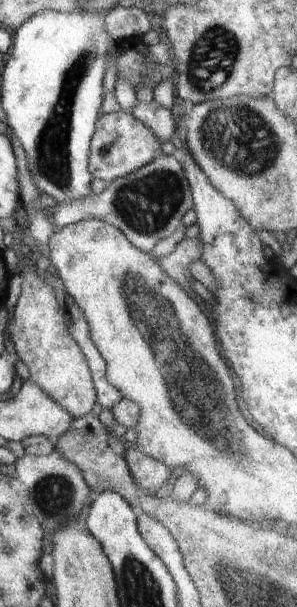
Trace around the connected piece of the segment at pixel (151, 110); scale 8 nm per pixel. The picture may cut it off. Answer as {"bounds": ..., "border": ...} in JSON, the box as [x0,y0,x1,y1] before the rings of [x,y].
{"bounds":[132,98,175,141],"border":[[[136,98],[135,106],[132,108],[132,114],[144,122],[150,130],[154,130],[156,138],[167,141],[175,132],[175,123],[171,108],[164,108],[154,98],[149,101],[140,101]]]}

